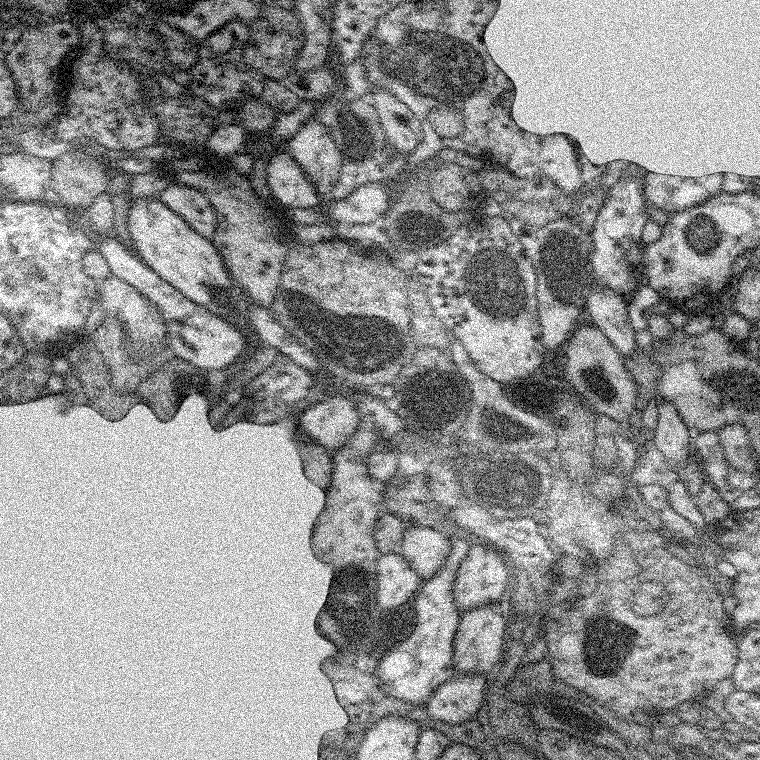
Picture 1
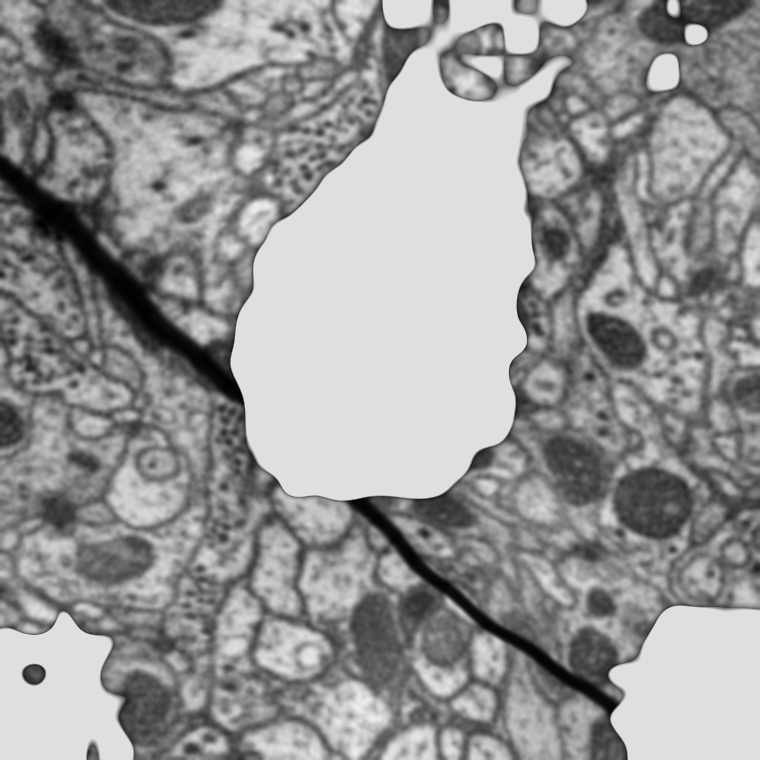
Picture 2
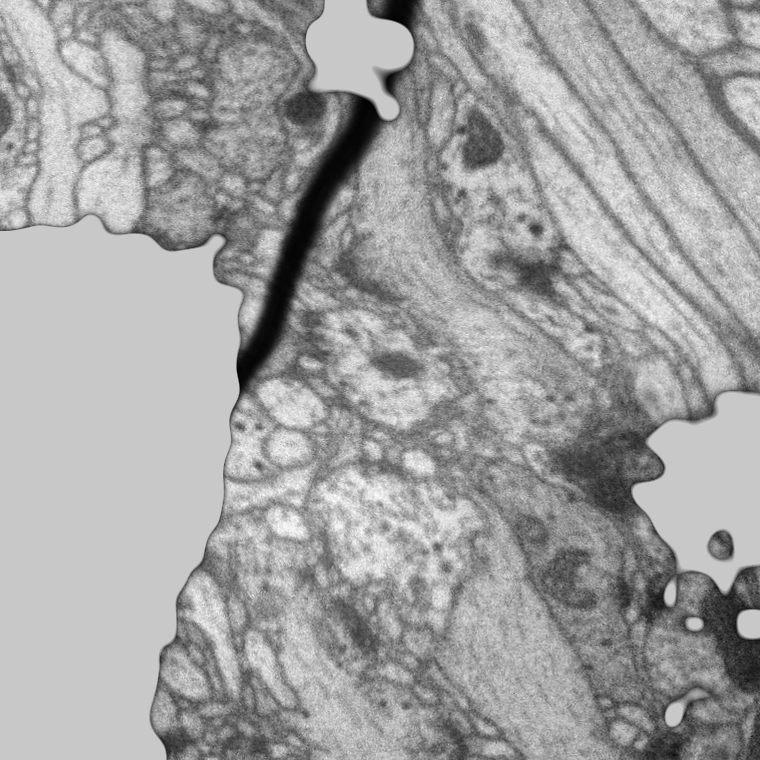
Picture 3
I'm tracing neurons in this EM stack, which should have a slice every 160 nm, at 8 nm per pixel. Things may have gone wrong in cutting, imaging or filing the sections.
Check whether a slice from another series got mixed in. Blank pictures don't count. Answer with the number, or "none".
3

